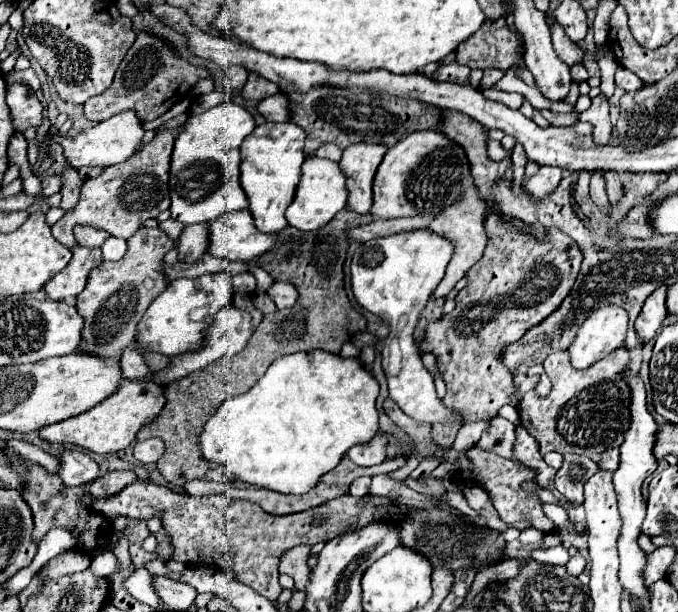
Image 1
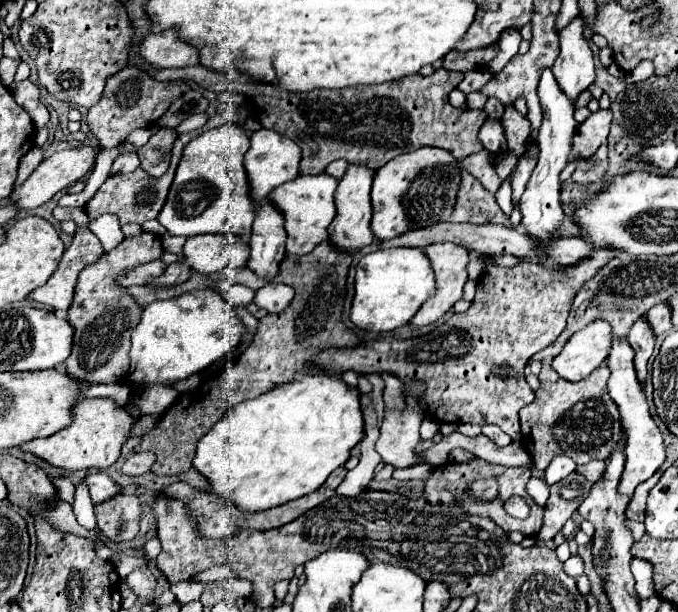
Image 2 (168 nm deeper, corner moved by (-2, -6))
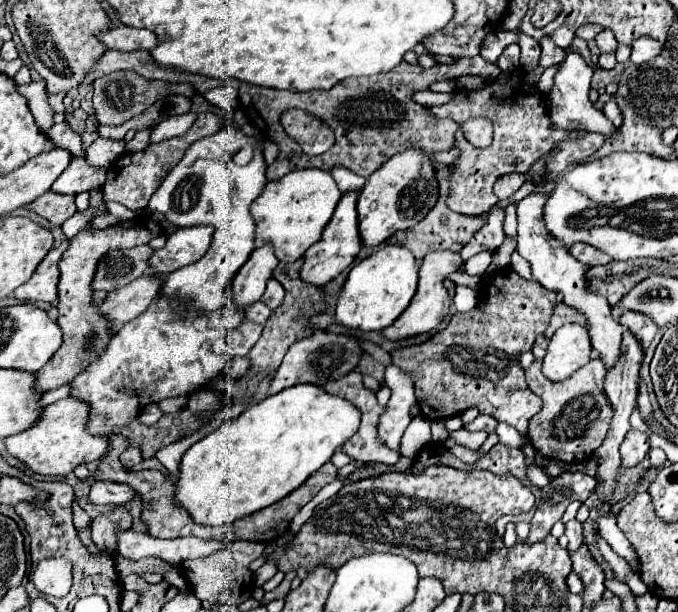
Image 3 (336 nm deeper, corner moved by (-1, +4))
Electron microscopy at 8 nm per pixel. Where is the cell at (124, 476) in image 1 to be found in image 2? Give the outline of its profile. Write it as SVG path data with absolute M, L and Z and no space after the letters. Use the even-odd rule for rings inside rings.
M119 493L107 503L95 505L97 529L111 541L129 541L139 531L139 515L143 507L137 495Z

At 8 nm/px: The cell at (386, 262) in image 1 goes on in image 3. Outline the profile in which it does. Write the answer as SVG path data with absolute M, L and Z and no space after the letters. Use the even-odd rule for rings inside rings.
M382 245L374 255L360 261L348 273L348 279L336 301L334 319L358 331L382 331L392 325L408 307L416 293L418 263L414 255L402 245Z

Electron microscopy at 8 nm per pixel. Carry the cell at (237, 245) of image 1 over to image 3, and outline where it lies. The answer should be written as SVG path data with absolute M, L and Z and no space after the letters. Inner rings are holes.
M210 225L180 227L176 233L168 235L168 241L162 249L152 253L148 273L162 277L198 261L208 251L212 237L214 237L214 227Z

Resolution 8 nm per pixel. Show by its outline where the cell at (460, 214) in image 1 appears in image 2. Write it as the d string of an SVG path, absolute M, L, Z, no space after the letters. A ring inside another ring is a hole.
M433 243L425 249L427 257L433 261L437 277L437 293L425 301L411 323L415 327L431 325L441 315L445 315L455 301L463 297L463 285L467 283L467 265L471 261L471 251L457 243Z

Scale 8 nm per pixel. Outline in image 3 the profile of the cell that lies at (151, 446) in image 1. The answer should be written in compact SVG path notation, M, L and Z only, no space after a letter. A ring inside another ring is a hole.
M128 447L128 449L120 455L120 463L122 463L126 469L134 469L140 461L142 461L142 453L140 453L136 447Z

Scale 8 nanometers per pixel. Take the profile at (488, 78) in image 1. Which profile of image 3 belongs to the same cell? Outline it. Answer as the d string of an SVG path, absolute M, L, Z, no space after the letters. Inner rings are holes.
M429 90L417 91L413 96L413 100L422 105L440 105L448 103L448 101L454 97L454 93L456 92L437 93Z

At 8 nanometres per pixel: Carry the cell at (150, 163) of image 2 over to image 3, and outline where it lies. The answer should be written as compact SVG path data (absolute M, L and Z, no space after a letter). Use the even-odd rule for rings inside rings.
M144 129L144 131L138 131L134 135L132 141L126 143L126 153L134 153L134 151L142 151L150 145L150 129Z

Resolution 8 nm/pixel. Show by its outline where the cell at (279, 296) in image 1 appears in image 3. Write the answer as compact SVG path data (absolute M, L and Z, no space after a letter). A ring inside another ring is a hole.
M270 279L268 285L266 285L266 293L262 295L262 301L270 307L270 309L276 309L284 299L284 287L276 281L276 279Z

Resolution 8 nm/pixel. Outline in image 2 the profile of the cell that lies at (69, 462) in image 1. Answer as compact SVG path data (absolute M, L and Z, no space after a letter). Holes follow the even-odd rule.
M105 473L87 475L87 477L81 479L81 483L85 483L89 487L89 493L91 493L93 503L107 501L109 497L113 497L115 493L119 493L119 487L115 485L115 481L109 475L105 475Z

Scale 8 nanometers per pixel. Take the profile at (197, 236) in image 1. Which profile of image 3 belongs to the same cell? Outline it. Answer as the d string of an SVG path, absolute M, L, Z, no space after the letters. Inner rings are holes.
M142 275L130 285L110 291L108 297L98 305L98 313L100 317L106 317L110 331L118 333L122 325L126 325L128 321L132 321L148 309L148 305L160 291L160 285L162 277Z

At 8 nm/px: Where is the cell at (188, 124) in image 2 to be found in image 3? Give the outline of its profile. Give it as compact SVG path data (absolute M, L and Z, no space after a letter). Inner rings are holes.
M182 113L182 115L174 115L174 117L164 119L150 133L150 143L160 143L164 139L172 139L176 135L182 135L184 131L190 129L190 123L194 123L194 119L196 119L196 113Z

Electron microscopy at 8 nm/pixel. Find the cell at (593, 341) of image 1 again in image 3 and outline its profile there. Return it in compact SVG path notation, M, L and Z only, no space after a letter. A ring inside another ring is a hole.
M562 325L552 335L552 339L548 341L548 351L546 351L546 357L542 361L542 373L550 381L562 381L562 379L568 379L574 371L578 371L588 361L590 361L590 337L588 337L586 327L580 327L580 325Z

